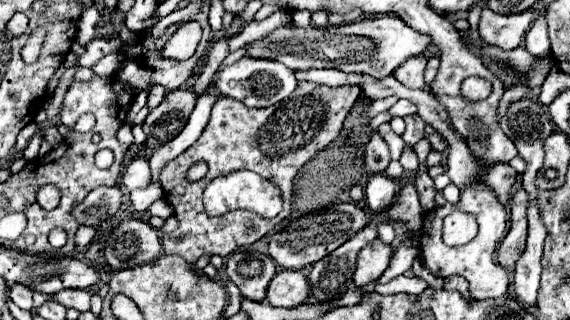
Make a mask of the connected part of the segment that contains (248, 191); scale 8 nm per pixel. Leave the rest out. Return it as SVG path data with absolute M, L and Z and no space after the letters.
M238 170L238 172L230 172L226 176L218 176L204 190L204 210L210 218L222 216L222 214L238 210L238 208L246 208L265 218L273 218L282 210L282 204L280 190L269 180L254 172L248 172L248 170Z

